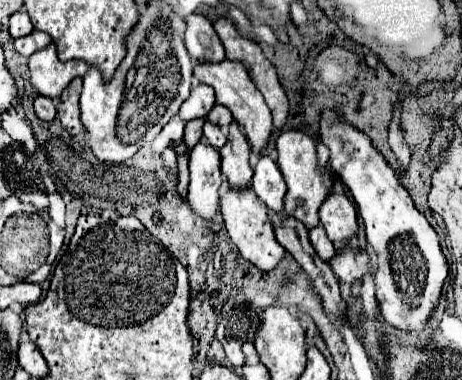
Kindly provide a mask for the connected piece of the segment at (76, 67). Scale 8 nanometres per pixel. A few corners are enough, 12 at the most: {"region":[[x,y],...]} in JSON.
{"region":[[56,45],[30,55],[30,83],[58,99],[74,77],[84,61],[60,63]]}

